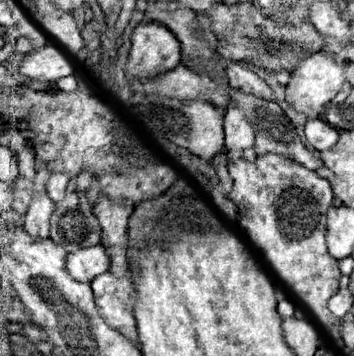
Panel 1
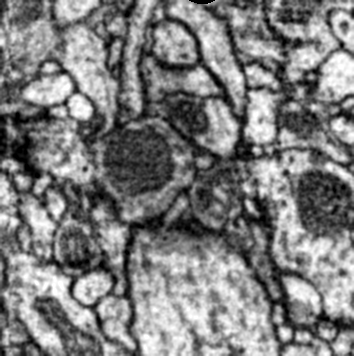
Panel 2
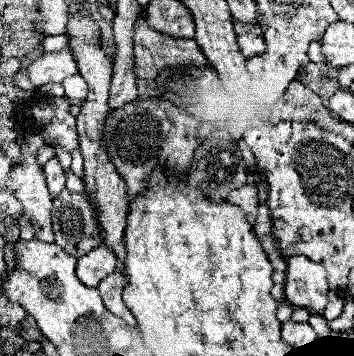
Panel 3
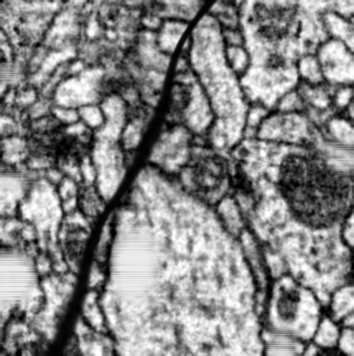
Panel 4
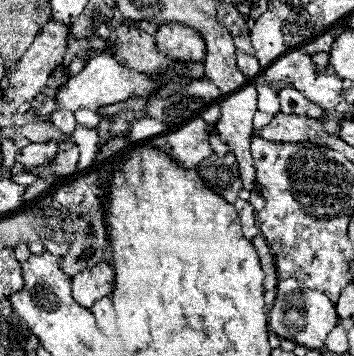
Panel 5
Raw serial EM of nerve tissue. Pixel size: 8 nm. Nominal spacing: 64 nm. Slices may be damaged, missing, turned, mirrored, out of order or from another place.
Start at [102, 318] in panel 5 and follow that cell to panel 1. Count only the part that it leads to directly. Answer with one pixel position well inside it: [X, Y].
[115, 298]

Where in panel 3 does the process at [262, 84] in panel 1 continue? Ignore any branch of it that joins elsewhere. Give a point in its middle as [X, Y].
[251, 46]

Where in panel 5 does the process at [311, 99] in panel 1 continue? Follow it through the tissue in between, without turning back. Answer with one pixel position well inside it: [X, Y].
[351, 56]

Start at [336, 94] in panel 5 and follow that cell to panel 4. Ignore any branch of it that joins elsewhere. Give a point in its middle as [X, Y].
[318, 97]

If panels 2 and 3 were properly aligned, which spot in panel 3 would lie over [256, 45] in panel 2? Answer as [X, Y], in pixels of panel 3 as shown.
[252, 20]

